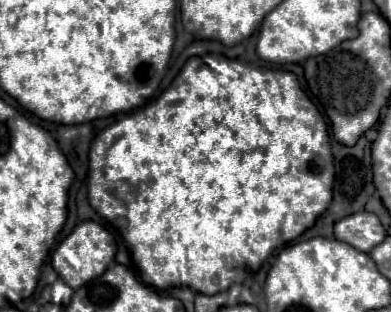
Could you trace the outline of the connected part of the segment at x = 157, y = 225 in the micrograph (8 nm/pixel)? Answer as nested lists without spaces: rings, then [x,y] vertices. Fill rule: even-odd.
[[[213,55],[213,69],[201,57],[191,57],[181,69],[181,73],[173,79],[171,87],[159,99],[155,99],[157,101],[155,105],[149,103],[147,107],[135,109],[131,115],[126,115],[125,119],[107,127],[93,139],[91,149],[89,149],[89,203],[103,219],[107,219],[121,233],[125,245],[131,251],[135,265],[139,267],[141,279],[147,285],[153,285],[157,289],[171,289],[171,287],[187,285],[199,293],[215,295],[219,291],[225,291],[233,281],[245,281],[247,275],[257,273],[261,261],[269,255],[273,247],[277,249],[297,239],[305,229],[309,229],[315,223],[315,219],[329,207],[329,201],[331,201],[333,157],[331,157],[327,123],[323,115],[311,103],[310,98],[299,87],[297,77],[289,71],[262,69],[239,60],[231,61],[222,55]],[[163,101],[177,103],[177,105],[167,105],[167,109],[161,109]],[[239,255],[247,261],[247,267],[229,269],[227,263],[233,259],[239,259]]]

